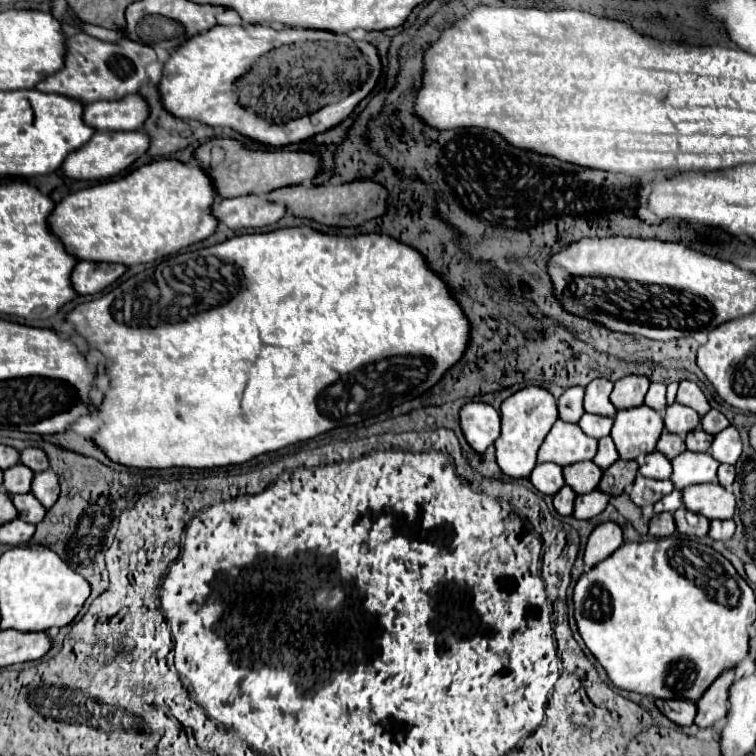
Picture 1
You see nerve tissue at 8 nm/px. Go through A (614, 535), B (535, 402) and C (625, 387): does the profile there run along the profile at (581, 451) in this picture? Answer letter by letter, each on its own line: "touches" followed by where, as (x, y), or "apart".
A: apart
B: touches (544, 440)
C: apart

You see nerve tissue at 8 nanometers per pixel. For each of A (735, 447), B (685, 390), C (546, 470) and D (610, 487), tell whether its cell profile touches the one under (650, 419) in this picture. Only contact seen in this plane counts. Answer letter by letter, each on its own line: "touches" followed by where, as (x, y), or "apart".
A: apart
B: apart
C: apart
D: touches (627, 460)

